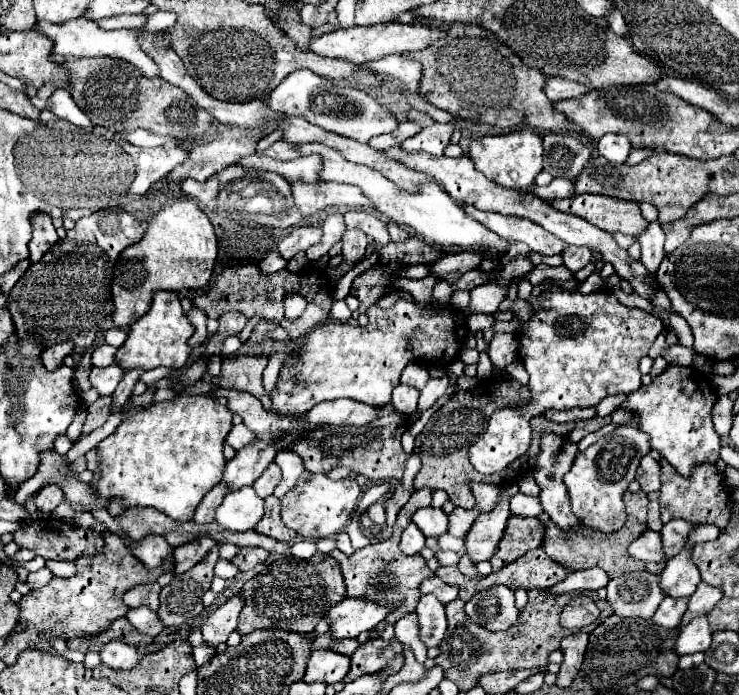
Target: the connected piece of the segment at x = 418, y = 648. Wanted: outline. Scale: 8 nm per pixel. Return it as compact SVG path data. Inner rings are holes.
M409 613L409 615L405 615L401 621L395 623L395 637L397 637L401 643L405 643L405 645L409 645L409 647L413 649L415 659L417 659L419 663L423 663L423 661L427 659L427 649L425 649L425 645L419 641L419 621L417 621L417 615L415 615L415 613Z

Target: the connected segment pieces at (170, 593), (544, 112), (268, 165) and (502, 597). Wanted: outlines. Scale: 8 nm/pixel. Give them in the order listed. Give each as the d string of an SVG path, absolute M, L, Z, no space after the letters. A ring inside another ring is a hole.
M217 543L197 567L175 575L173 581L161 589L161 607L157 613L163 625L183 625L203 611L201 599L211 587L213 567L219 561L219 547L221 543Z
M419 19L419 23L441 27L441 31L447 33L447 39L441 39L437 45L403 55L407 59L417 59L423 65L421 95L431 105L449 111L455 117L495 127L527 125L553 133L571 131L569 119L565 119L561 111L553 111L553 101L549 101L543 91L545 75L525 67L491 31L465 23L439 23L429 19Z
M251 155L251 157L239 159L237 165L267 169L267 171L279 173L289 183L297 181L297 179L317 183L319 181L319 171L321 171L321 157L319 155L309 155L309 157L293 159L293 161L279 161L279 159L269 159L269 157L263 157L263 155Z
M493 585L485 591L479 591L473 599L465 603L465 611L471 621L489 631L509 629L519 615L513 589L505 585Z

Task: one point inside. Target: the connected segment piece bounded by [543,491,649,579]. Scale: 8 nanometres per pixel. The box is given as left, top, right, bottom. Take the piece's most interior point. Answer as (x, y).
(583, 548)

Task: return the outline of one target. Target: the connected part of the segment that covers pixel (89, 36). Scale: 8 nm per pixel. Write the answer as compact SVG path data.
M77 17L71 19L69 23L63 25L53 25L53 23L45 23L39 21L37 31L45 33L47 37L51 37L55 41L55 53L57 55L73 55L73 57L113 57L113 59L123 59L127 63L131 63L133 67L137 67L147 79L155 79L159 77L159 67L157 63L143 51L141 43L139 43L139 33L135 29L117 29L117 31L105 31L101 27L97 27L95 21L87 21L85 17Z

